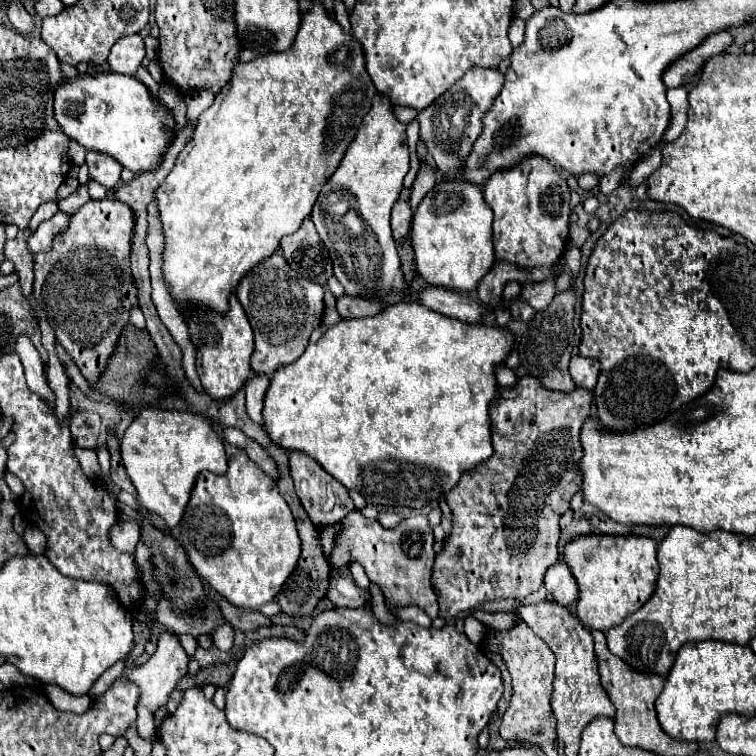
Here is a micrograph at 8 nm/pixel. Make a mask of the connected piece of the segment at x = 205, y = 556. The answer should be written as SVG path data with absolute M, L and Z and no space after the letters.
M241 452L229 460L229 468L223 476L211 472L199 474L199 482L191 492L191 502L187 504L179 532L187 558L199 578L203 578L229 604L247 610L261 610L267 602L275 600L301 556L301 540L295 518L285 498L279 494L275 480L259 470L259 466Z

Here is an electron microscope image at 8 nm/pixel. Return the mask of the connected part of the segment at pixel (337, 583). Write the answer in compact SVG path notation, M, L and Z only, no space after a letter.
M333 570L327 598L337 608L361 608L369 600L369 592L355 586L349 570L345 570L345 572Z

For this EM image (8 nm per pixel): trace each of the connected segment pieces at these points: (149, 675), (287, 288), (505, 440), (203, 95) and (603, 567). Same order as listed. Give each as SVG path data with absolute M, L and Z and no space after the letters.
M161 634L159 642L157 642L157 652L149 658L149 662L145 662L143 666L133 668L133 664L127 664L121 678L125 676L129 682L137 684L139 688L139 702L137 702L137 732L141 738L153 738L153 716L155 712L167 704L171 692L175 690L175 684L179 678L183 678L187 674L187 662L189 656L185 654L185 650L181 648L181 644L177 642L177 638L173 634Z
M281 252L259 262L259 266L243 278L237 298L255 334L255 352L251 358L253 372L273 374L279 364L291 364L305 352L311 332L321 326L325 310L323 294L323 286L295 274Z
M531 376L519 378L515 386L499 388L499 394L497 394L495 402L491 402L491 408L489 408L493 456L487 458L483 464L477 464L469 472L463 472L459 484L447 492L447 504L453 514L453 530L449 536L445 536L443 550L437 554L435 566L433 566L433 590L439 600L439 618L443 618L445 622L451 622L451 620L455 620L457 614L483 604L483 596L489 596L489 600L517 600L517 602L521 602L531 592L539 590L539 586L543 584L545 570L559 562L559 552L557 552L557 548L559 548L557 544L559 544L559 536L561 536L559 518L563 516L563 512L567 512L571 508L571 498L581 488L583 474L581 474L577 462L583 456L583 446L581 446L579 434L581 434L583 422L589 418L589 406L591 406L591 392L589 390L575 388L571 394L547 394L547 390L543 390L539 386L539 382L535 382L535 378L531 378Z
M195 90L185 96L187 102L187 124L195 126L199 114L213 102L213 94L207 90Z
M581 534L565 542L561 560L577 580L579 598L575 616L585 628L607 632L651 598L659 574L655 550L657 542L645 536Z

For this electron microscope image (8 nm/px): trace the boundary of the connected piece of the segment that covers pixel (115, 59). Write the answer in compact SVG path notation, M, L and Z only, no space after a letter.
M133 34L133 36L121 38L119 42L115 42L115 46L109 52L107 64L111 66L113 72L133 76L137 68L141 66L143 58L145 58L143 38L139 34Z

